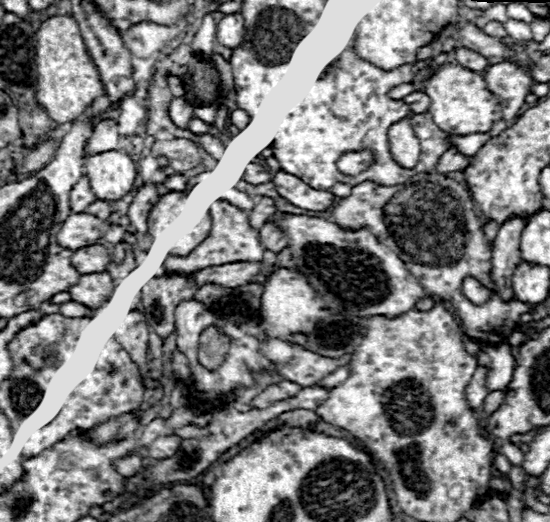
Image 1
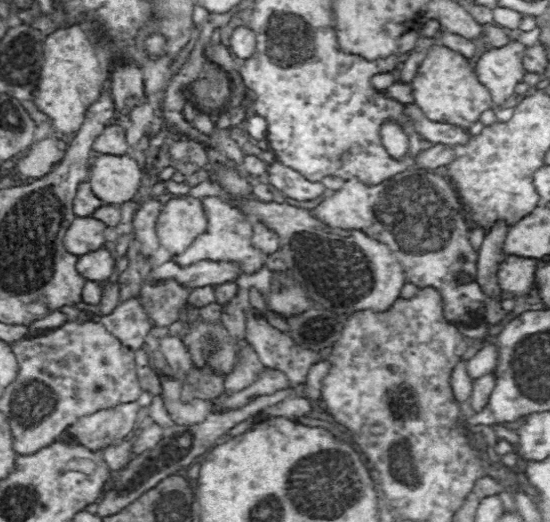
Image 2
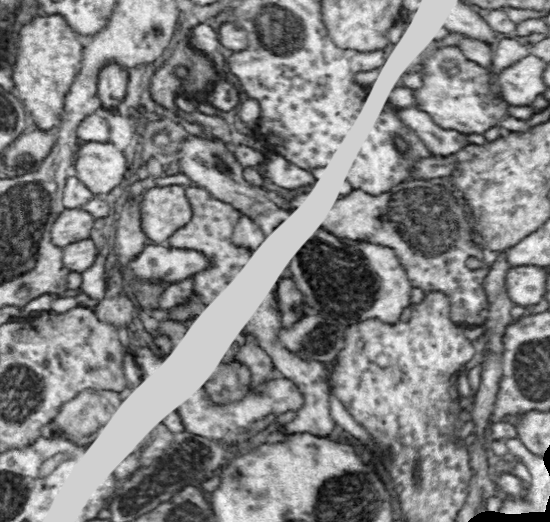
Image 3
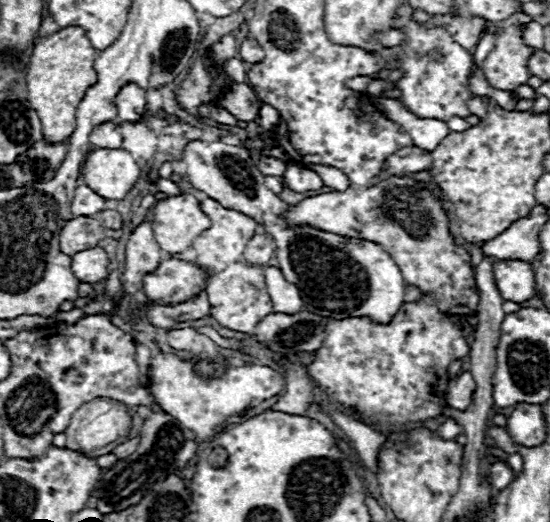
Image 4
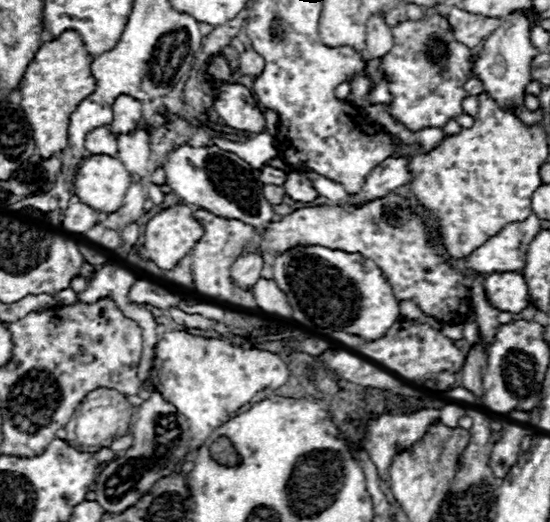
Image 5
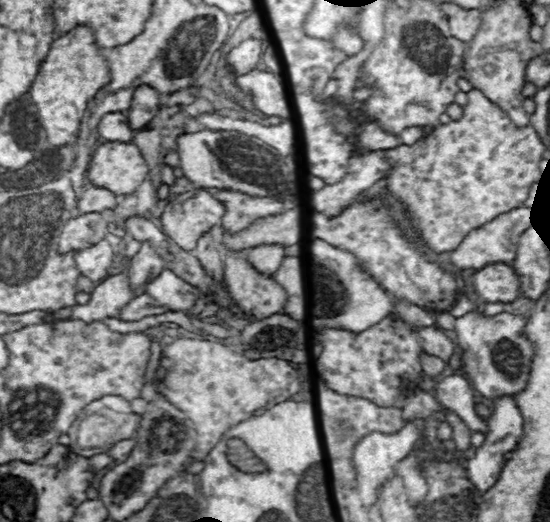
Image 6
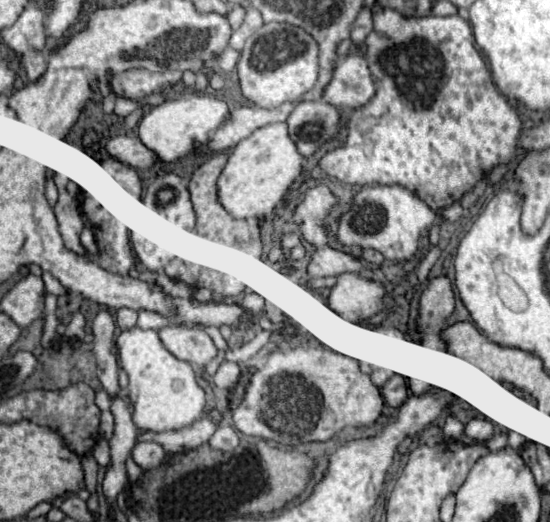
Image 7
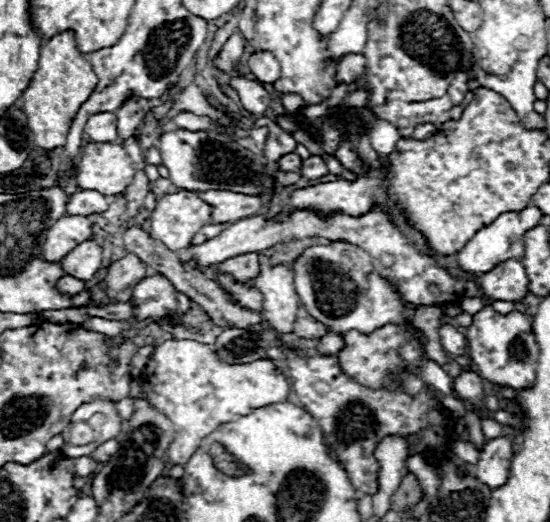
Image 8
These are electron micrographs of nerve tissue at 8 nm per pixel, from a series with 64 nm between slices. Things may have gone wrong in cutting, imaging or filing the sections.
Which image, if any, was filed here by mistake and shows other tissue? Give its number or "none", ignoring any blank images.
7

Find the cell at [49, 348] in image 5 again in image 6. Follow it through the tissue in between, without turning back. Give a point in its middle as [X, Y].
[57, 367]

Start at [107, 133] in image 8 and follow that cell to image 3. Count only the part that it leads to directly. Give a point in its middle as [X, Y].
[94, 129]

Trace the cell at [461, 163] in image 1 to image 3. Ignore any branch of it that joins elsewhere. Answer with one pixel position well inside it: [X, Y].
[437, 166]

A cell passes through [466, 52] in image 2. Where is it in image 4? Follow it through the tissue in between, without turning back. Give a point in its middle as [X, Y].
[467, 31]

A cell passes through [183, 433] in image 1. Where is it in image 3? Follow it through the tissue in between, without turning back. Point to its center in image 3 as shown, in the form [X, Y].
[173, 421]

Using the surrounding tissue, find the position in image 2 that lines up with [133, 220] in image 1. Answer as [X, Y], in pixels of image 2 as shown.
[140, 225]

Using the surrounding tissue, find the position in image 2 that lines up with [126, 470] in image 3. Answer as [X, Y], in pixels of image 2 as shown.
[113, 461]

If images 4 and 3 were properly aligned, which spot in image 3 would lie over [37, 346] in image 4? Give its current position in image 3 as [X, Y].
[20, 334]

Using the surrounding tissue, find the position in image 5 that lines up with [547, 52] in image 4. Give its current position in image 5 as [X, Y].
[546, 54]

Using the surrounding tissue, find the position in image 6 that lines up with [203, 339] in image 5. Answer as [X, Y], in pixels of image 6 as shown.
[213, 350]

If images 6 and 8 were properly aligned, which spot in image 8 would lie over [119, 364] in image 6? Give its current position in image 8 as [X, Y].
[110, 366]

